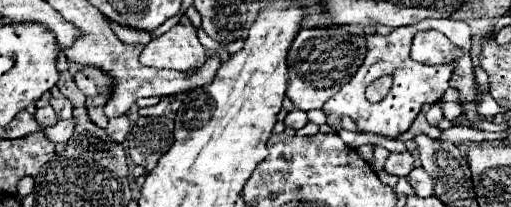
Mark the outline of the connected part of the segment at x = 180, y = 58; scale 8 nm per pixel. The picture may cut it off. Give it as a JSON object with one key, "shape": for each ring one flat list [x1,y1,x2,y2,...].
{"shape":[[177,24,143,48,141,62,143,66,187,72,191,68,203,66,205,48,201,46,197,28,193,24]]}

